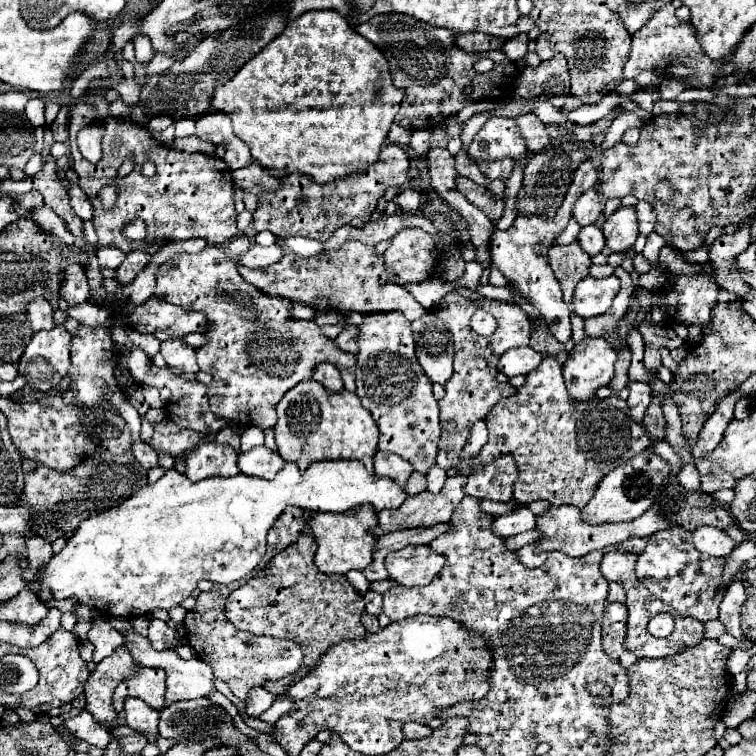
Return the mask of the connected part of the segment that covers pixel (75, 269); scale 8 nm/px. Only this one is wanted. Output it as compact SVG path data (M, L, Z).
M76 263L64 265L64 267L66 269L64 269L64 283L62 283L60 295L62 295L62 299L66 299L66 303L70 307L76 307L78 303L90 299L88 277L86 277L86 271Z

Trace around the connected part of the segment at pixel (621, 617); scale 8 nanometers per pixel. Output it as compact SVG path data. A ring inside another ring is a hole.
M608 603L604 609L604 623L602 623L602 647L610 659L618 659L626 647L626 621L628 609L622 603Z

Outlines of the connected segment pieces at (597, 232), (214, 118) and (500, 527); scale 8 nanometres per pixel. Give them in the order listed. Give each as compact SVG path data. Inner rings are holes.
M586 225L582 227L580 235L578 235L578 243L580 247L588 253L588 255L596 255L604 249L604 235L602 229L598 225Z
M210 111L210 113L200 115L196 119L196 135L214 145L226 143L226 139L232 135L230 117L220 111Z
M522 507L518 511L512 511L508 515L500 515L498 519L494 519L492 531L498 533L500 537L510 537L510 535L518 535L518 533L536 529L534 521L536 521L536 515L528 507Z

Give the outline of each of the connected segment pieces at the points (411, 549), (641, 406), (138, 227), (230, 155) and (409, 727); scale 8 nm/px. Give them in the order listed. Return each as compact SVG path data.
M406 545L386 557L390 579L406 587L428 585L444 567L444 555L436 553L430 545Z
M628 381L628 391L630 391L630 395L628 395L630 415L636 421L642 421L644 413L646 413L646 407L652 401L652 391L644 381Z
M132 221L132 223L128 223L124 235L128 235L130 239L144 239L144 237L146 237L146 233L144 233L144 223L142 223L142 221Z
M238 137L232 141L232 143L226 143L228 149L226 149L226 155L222 157L226 161L226 165L234 171L234 169L240 169L240 167L246 167L252 163L252 157L250 157L250 149L244 141L240 141Z
M406 721L406 725L402 725L402 731L404 731L406 739L422 739L422 737L428 737L432 733L432 729L428 725L408 723L408 721Z

